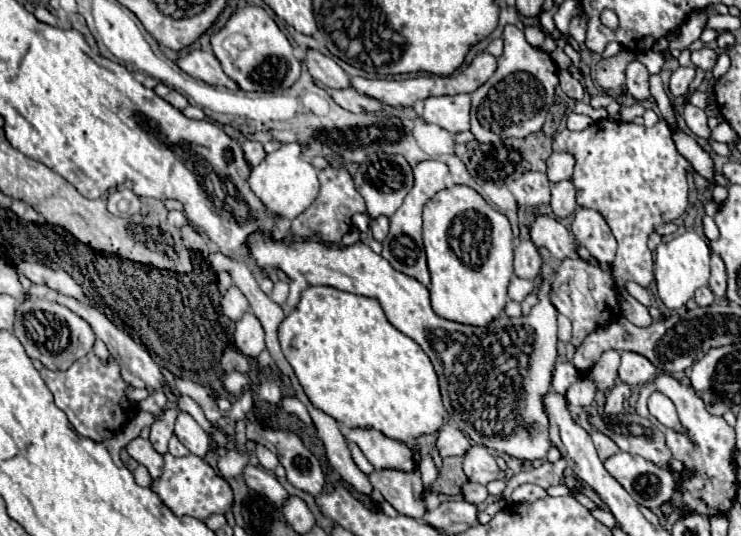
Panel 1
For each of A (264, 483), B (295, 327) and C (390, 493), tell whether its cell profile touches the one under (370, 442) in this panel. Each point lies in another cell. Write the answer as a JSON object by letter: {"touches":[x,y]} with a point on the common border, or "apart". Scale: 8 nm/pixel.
{"A":"apart","B":{"touches":[380,433]},"C":{"touches":[397,469]}}

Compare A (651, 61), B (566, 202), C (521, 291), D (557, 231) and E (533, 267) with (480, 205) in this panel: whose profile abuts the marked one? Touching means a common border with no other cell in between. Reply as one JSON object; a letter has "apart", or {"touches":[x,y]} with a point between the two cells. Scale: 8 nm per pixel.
{"A":"apart","B":"apart","C":{"touches":[507,288]},"D":"apart","E":{"touches":[513,260]}}

